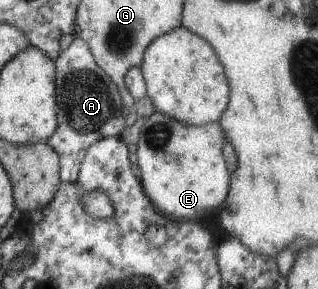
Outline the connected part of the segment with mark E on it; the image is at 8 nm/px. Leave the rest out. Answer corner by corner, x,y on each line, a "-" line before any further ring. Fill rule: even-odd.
152,112
144,120
136,142
136,162
141,172
139,181
144,194
159,213
172,220
202,220
210,210
218,209
228,192
228,172
222,158
224,132
218,122
185,125
161,112

